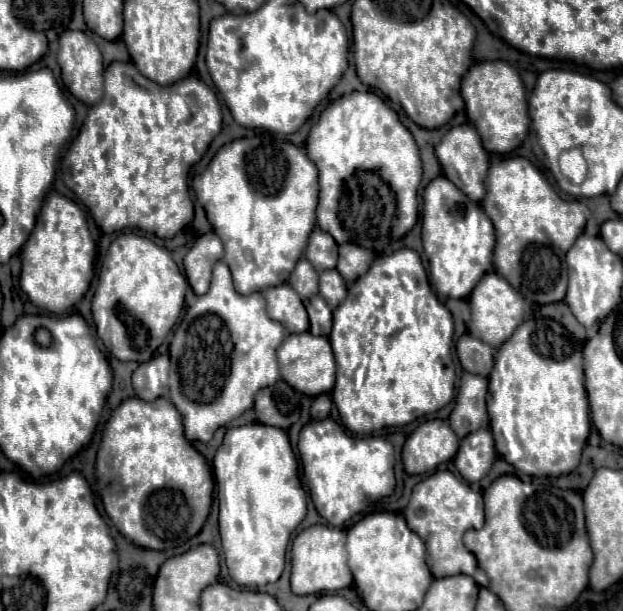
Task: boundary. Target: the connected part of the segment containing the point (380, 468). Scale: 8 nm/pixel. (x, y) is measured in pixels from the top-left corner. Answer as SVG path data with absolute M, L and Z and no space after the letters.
M333 419L307 423L299 433L299 459L311 501L321 517L333 527L341 527L367 503L387 497L395 489L393 445L383 437L357 437L347 433Z

